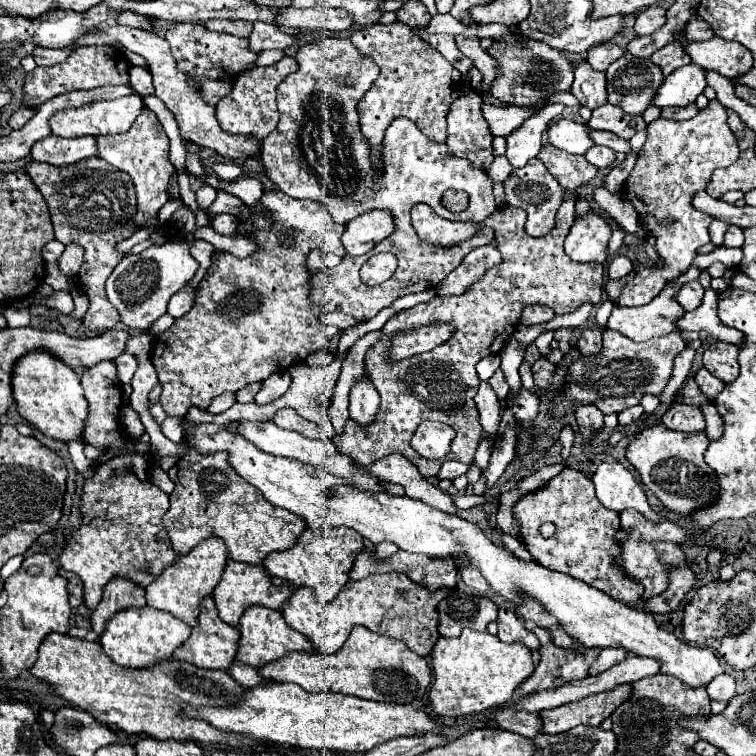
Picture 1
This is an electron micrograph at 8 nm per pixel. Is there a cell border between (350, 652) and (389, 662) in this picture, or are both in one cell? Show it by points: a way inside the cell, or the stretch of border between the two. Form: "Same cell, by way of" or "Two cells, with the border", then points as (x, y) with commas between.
Same cell, by way of (370, 651)

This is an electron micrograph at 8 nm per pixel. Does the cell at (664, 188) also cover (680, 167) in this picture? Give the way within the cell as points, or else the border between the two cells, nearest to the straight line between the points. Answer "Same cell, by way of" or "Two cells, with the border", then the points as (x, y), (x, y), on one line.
Same cell, by way of (670, 178)

